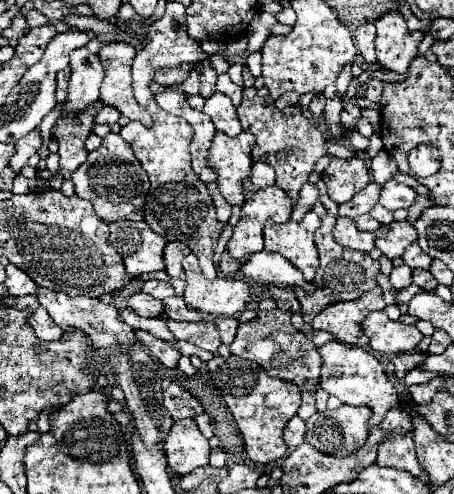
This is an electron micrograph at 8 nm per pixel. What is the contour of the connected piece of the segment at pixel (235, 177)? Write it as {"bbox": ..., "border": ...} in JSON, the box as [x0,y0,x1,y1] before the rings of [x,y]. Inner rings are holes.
{"bbox":[207,132,255,204],"border":[[[215,132],[207,166],[217,174],[217,186],[223,198],[229,204],[243,204],[243,186],[241,180],[251,172],[251,148],[255,144],[255,136],[251,132],[241,132],[231,138],[223,132]]]}

